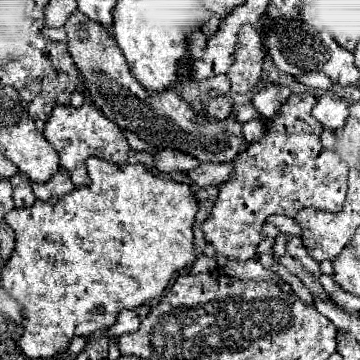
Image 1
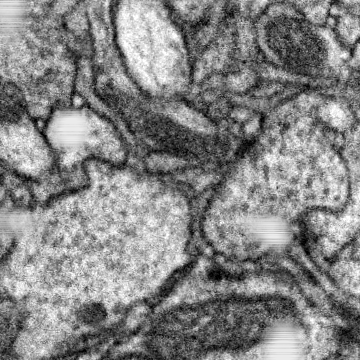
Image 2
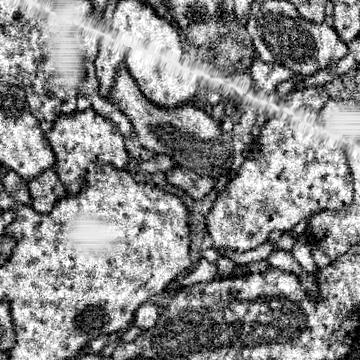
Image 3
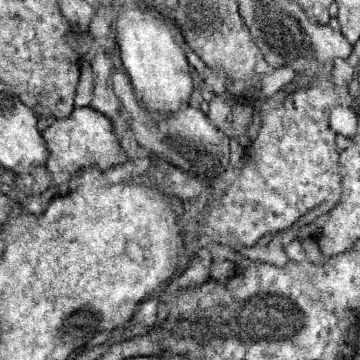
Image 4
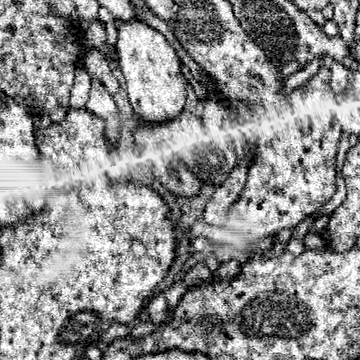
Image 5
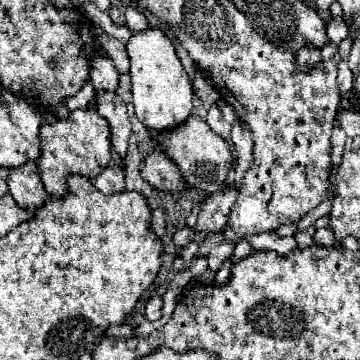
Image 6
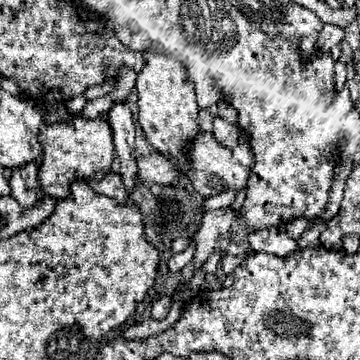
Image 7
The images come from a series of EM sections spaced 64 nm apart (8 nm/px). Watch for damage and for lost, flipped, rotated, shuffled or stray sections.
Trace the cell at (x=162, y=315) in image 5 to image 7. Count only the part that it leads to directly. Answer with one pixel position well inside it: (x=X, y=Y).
(x=161, y=308)

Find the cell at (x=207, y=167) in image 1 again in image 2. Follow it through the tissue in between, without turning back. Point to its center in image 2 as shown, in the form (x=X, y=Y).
(x=197, y=180)

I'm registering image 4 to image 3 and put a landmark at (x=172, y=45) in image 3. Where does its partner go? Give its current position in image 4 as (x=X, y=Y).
(x=177, y=45)

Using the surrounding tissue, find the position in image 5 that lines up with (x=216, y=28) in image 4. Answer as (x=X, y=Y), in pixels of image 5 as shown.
(x=210, y=30)

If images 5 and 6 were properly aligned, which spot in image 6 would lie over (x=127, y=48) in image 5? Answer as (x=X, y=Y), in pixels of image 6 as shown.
(x=133, y=46)

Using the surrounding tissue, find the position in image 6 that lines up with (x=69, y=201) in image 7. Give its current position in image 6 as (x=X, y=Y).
(x=64, y=198)

